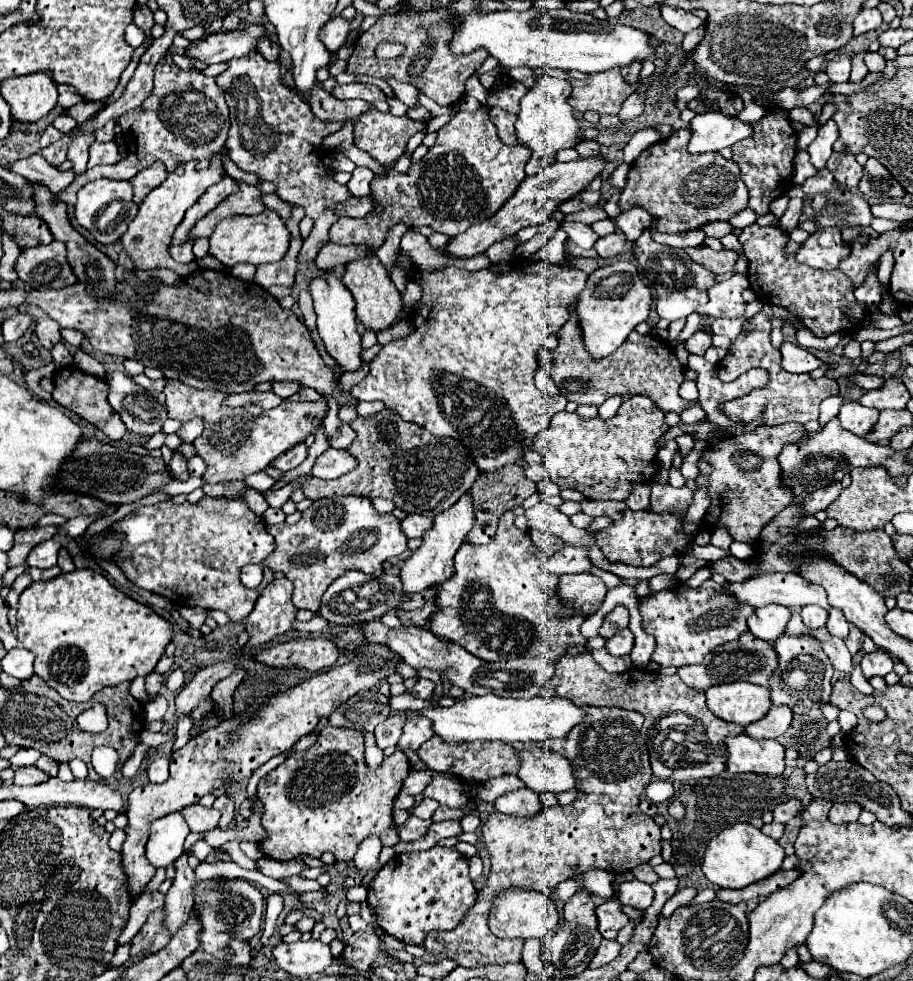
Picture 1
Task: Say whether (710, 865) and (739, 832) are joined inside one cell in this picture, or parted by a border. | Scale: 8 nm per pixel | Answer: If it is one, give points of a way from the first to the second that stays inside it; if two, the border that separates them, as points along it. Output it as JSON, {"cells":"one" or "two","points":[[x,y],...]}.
{"cells":"one","points":[[731,853]]}

